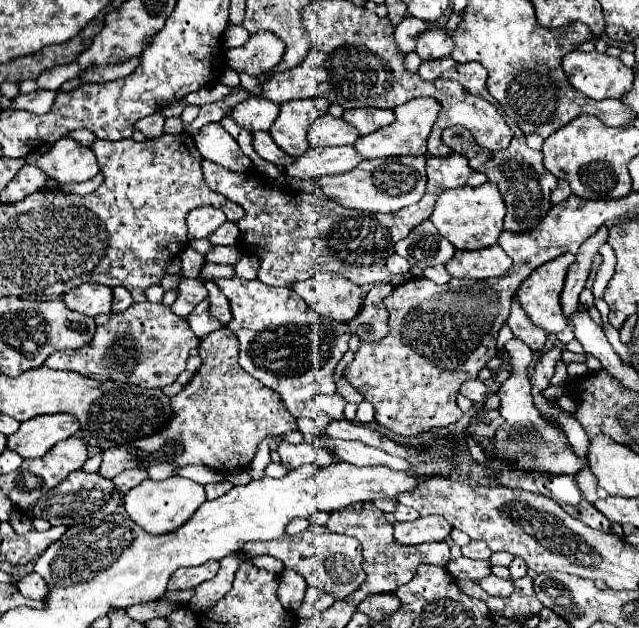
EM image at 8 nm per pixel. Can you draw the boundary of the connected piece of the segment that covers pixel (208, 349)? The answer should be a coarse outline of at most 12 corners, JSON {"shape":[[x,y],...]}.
{"shape":[[223,327],[157,435],[103,453],[113,479],[155,463],[245,469],[297,429]]}

